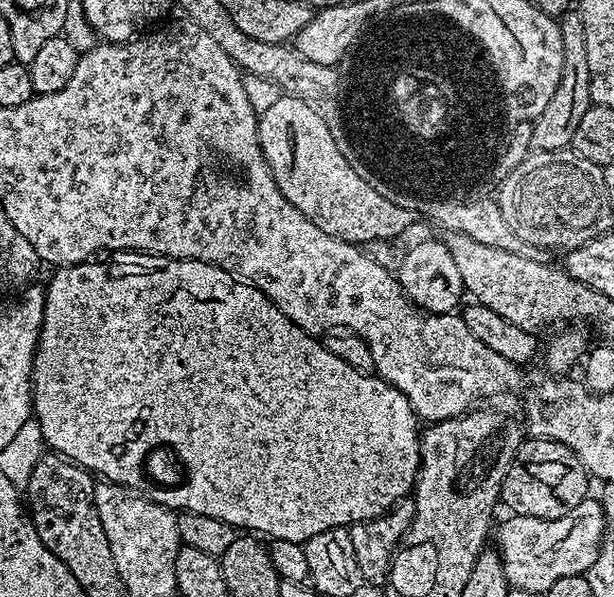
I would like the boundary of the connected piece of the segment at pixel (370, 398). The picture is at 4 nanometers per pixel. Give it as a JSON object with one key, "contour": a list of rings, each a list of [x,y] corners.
{"contour":[[[118,251],[101,258],[99,261],[73,263],[70,267],[62,267],[53,270],[53,272],[52,280],[46,283],[44,287],[42,329],[40,330],[40,339],[36,343],[36,356],[32,362],[32,413],[35,421],[41,426],[45,444],[55,454],[63,455],[71,463],[76,463],[101,480],[109,483],[118,483],[120,486],[129,489],[136,489],[139,488],[139,483],[144,483],[146,479],[142,468],[147,454],[163,447],[168,448],[176,453],[183,463],[185,477],[183,482],[178,484],[177,487],[160,487],[156,491],[158,493],[155,492],[154,495],[156,502],[163,503],[165,507],[173,508],[180,513],[193,511],[194,513],[202,513],[206,517],[214,517],[218,521],[229,523],[232,527],[244,533],[255,533],[260,537],[269,535],[268,539],[272,541],[281,539],[282,541],[296,542],[301,545],[318,533],[326,533],[326,529],[334,529],[335,527],[349,528],[353,523],[361,523],[367,519],[377,519],[380,515],[385,515],[400,500],[409,498],[413,494],[416,486],[416,474],[420,471],[420,436],[422,427],[416,418],[410,401],[406,401],[406,397],[401,391],[394,389],[394,385],[390,385],[379,375],[367,371],[359,371],[350,365],[346,365],[346,361],[342,361],[342,357],[330,353],[327,346],[317,336],[309,335],[301,327],[294,325],[294,321],[290,321],[290,317],[286,317],[286,313],[282,313],[278,309],[278,305],[274,305],[269,301],[266,293],[259,291],[254,284],[246,283],[243,279],[236,278],[235,275],[230,274],[226,269],[203,263],[197,259],[170,259],[167,255],[146,255],[143,251]]]}

